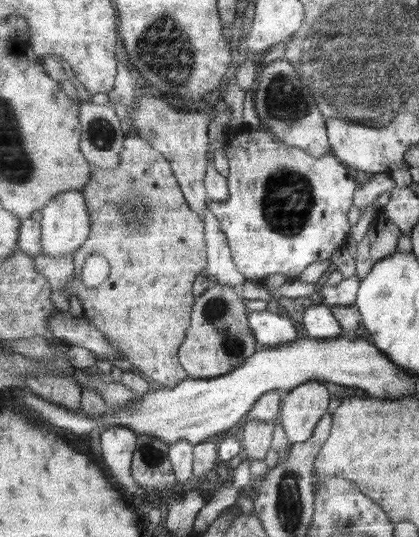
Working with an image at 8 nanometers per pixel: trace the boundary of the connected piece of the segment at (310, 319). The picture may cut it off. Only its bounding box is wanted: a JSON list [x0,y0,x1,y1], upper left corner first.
[303,302,344,339]

